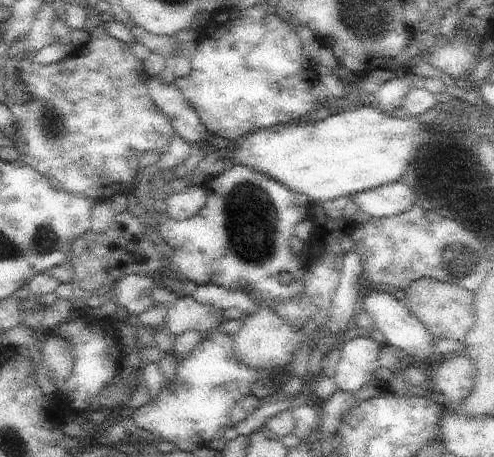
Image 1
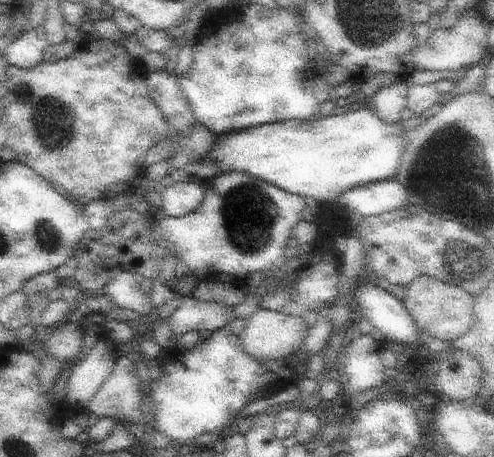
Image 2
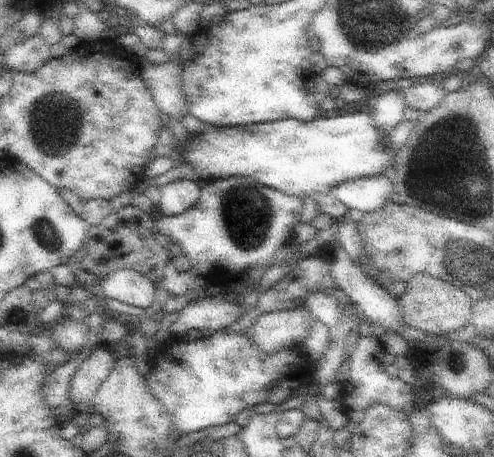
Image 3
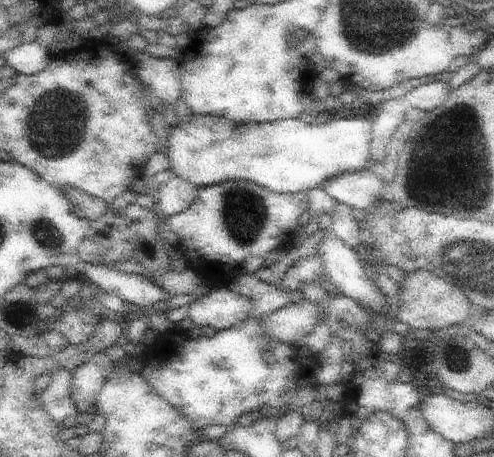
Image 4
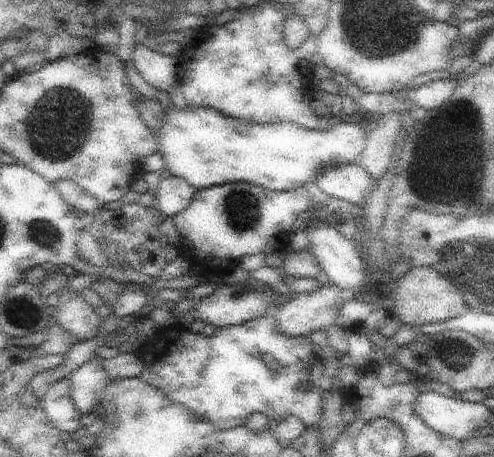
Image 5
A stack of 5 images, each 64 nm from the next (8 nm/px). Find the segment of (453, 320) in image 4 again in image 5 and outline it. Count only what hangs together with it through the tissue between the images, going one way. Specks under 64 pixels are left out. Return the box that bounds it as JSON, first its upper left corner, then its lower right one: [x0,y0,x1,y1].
[391,268,469,326]

